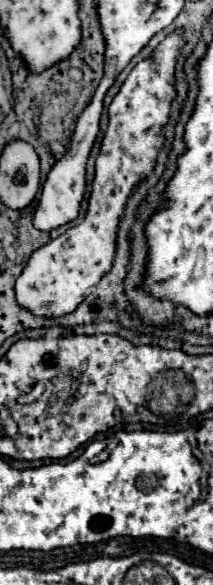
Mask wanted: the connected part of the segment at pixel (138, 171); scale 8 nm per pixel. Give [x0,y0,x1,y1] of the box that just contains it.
[16,33,184,319]

